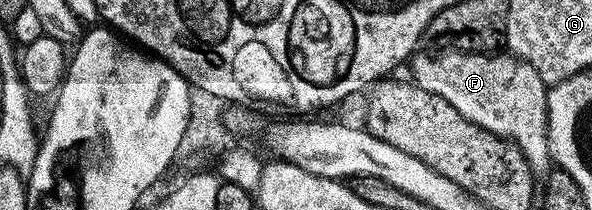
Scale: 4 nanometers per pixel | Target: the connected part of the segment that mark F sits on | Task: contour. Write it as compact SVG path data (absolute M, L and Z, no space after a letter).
M419 51L410 58L414 84L426 93L445 99L445 103L456 109L469 124L481 127L492 138L517 146L527 158L532 174L543 175L552 168L547 138L549 86L529 63L503 51L492 54L458 51L427 53Z

